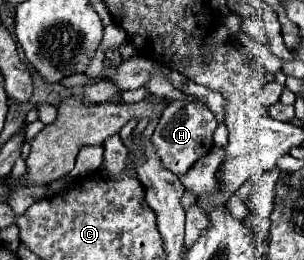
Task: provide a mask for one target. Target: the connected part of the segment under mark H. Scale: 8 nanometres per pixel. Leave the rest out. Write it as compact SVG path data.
M172 101L162 111L162 117L160 117L150 141L156 149L156 155L162 161L162 165L168 171L172 171L174 175L182 177L192 169L192 165L200 157L204 157L212 149L212 145L214 145L212 135L214 135L216 127L218 127L218 121L206 105L190 103L190 101Z

